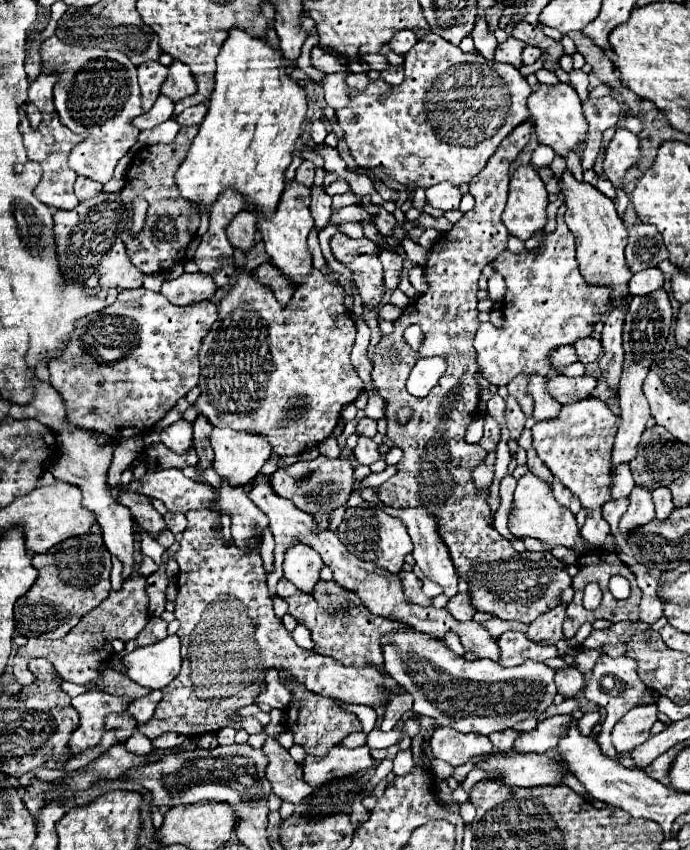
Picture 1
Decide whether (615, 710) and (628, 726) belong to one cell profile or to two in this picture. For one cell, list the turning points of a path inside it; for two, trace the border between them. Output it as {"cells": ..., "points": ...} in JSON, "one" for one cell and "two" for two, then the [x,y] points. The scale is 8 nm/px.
{"cells":"two","points":[[618,753],[612,742],[611,731],[615,723],[618,723],[623,715],[626,715],[631,709],[642,704]]}

